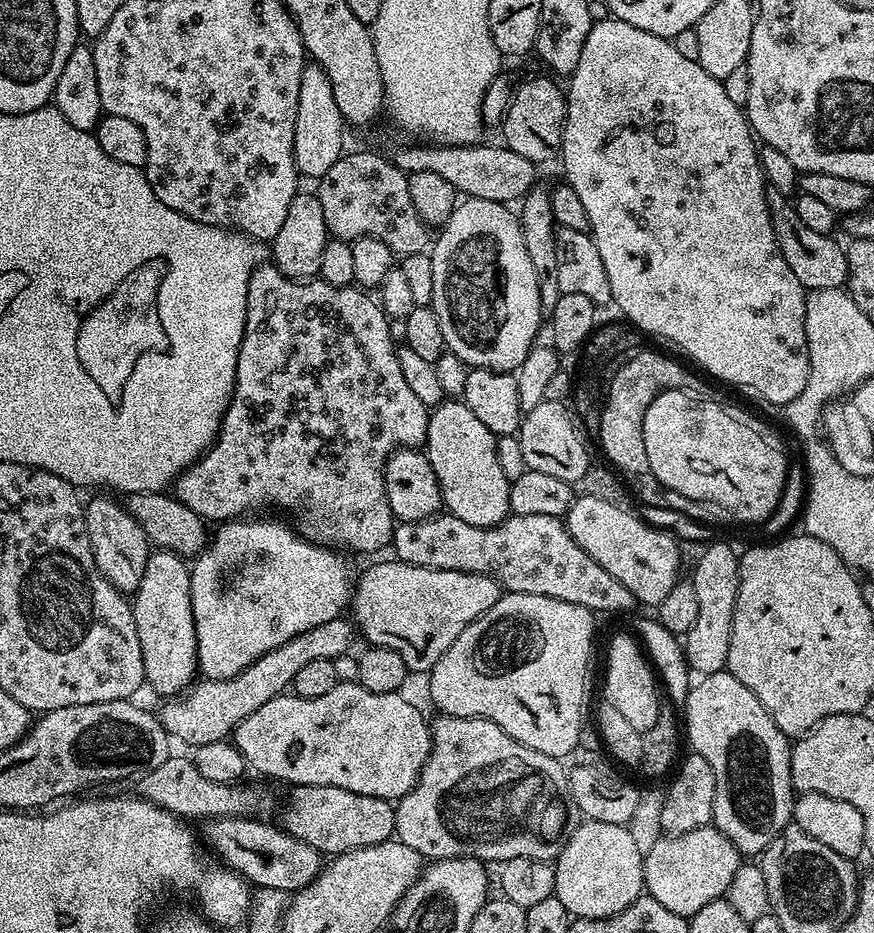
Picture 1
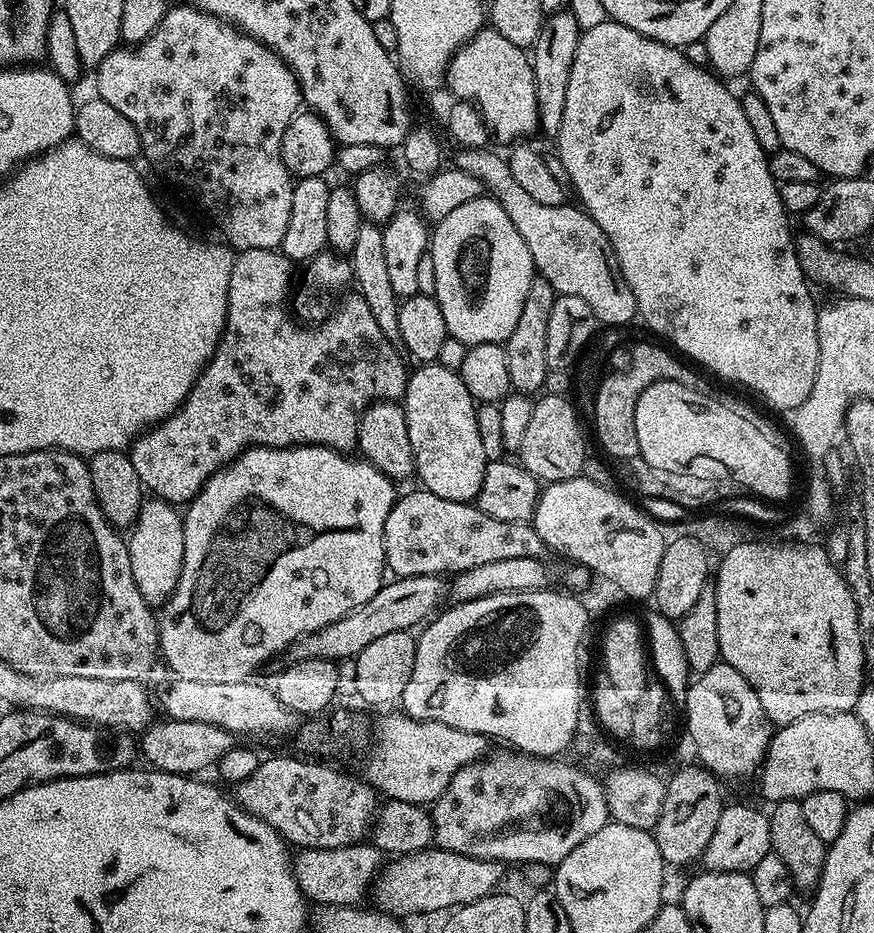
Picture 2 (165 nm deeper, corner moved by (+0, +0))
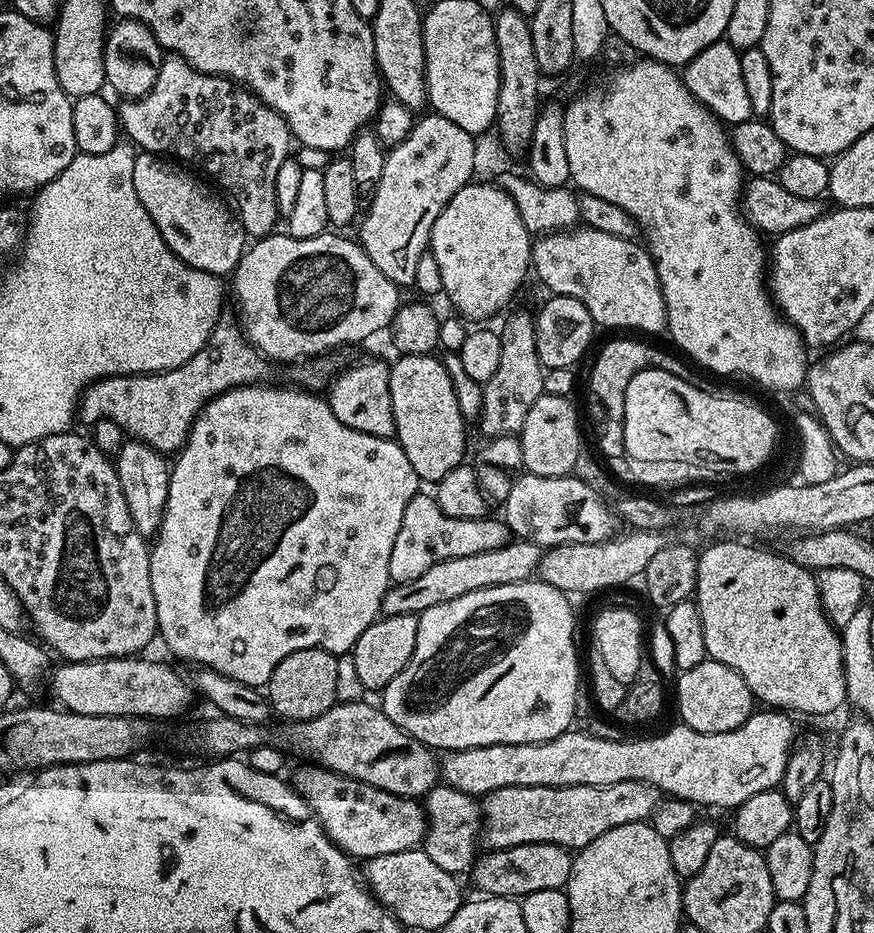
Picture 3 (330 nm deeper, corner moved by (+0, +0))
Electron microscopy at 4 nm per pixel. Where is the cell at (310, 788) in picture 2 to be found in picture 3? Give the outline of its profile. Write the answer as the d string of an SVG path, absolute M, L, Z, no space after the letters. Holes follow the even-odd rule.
M323 766L311 767L297 770L294 779L296 793L312 807L317 822L324 827L324 833L347 856L363 862L378 858L378 854L398 854L423 845L428 832L428 817L419 799L378 790L378 786L340 776Z

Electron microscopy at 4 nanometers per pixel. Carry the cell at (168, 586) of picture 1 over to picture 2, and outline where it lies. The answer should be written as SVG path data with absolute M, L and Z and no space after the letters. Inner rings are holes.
M159 498L145 499L127 533L126 543L130 554L130 574L134 574L138 590L142 590L142 598L153 606L167 604L178 586L184 557L184 517L177 505Z

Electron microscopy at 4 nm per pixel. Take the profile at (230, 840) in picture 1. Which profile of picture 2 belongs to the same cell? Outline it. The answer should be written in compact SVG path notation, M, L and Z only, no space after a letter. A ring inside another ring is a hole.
M371 842L337 848L301 848L294 856L294 871L298 886L313 905L350 904L356 906L363 901L360 899L367 892L369 895L385 860L385 853Z

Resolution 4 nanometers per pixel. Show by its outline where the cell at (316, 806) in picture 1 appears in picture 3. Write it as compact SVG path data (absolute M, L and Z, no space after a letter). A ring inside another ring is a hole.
M443 782L437 783L435 788L429 790L428 795L423 797L424 814L428 817L428 832L424 836L422 851L440 867L453 874L467 873L478 859L476 852L476 840L482 836L482 808L477 797L468 796L462 790L454 790L450 785Z

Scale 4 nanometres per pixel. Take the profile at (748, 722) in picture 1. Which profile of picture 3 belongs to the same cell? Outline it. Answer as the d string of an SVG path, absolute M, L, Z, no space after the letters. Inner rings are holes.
M704 660L698 666L694 666L694 670L680 672L674 682L676 682L676 708L680 711L679 719L687 728L693 728L706 734L722 734L726 730L734 730L738 726L742 726L742 722L746 722L752 717L754 711L752 691L748 689L746 682L742 682L738 673L730 670L730 666L726 666L722 662Z

